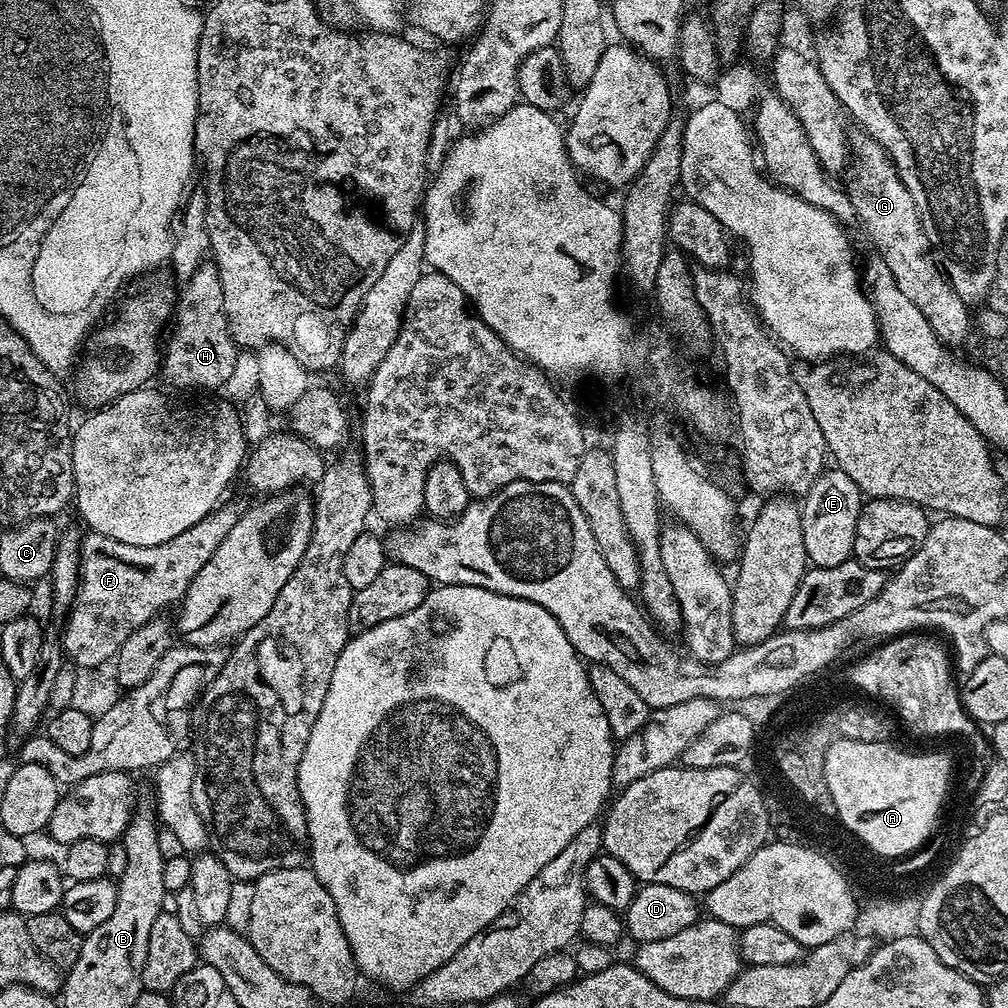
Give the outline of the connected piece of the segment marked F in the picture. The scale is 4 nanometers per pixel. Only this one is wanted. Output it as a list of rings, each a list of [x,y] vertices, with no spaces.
[[[221,503],[210,514],[206,514],[202,522],[194,522],[190,530],[178,534],[178,538],[170,538],[170,542],[162,542],[162,546],[126,546],[126,542],[114,542],[114,538],[106,538],[102,534],[89,531],[88,537],[80,540],[80,585],[76,591],[76,601],[72,603],[63,621],[65,624],[62,624],[65,657],[80,670],[96,667],[108,659],[115,659],[119,648],[134,630],[159,617],[164,612],[163,608],[183,601],[184,592],[190,582],[198,574],[198,570],[202,570],[202,566],[210,562],[214,550],[222,546],[222,538],[226,538],[226,534],[234,530],[244,509],[243,503]]]

